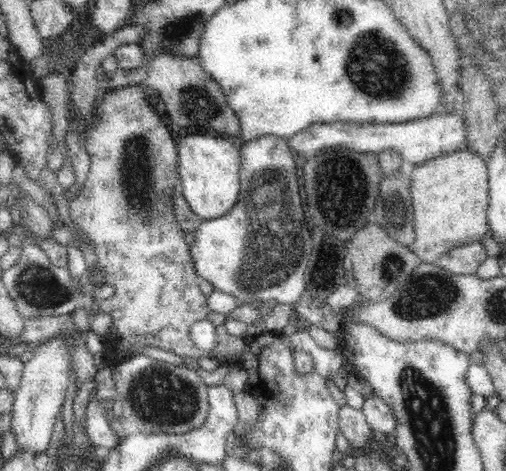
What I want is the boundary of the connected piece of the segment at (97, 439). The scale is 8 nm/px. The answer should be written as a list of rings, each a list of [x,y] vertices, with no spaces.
[[[93,394],[93,398],[85,408],[87,409],[87,434],[93,445],[102,446],[109,451],[115,446],[119,446],[122,438],[107,423],[107,419],[103,415],[103,407],[98,400],[98,394]]]

